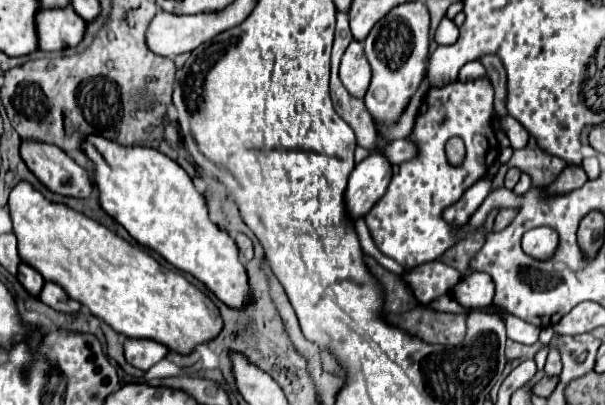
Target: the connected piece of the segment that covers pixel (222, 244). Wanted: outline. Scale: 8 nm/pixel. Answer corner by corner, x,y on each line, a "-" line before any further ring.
96,135
84,139
82,149
96,163
94,185
100,191
102,209
140,245
160,253
176,269
194,275
226,307
250,303
250,279
246,279
234,239
210,219
204,195
176,161
150,147
122,147

